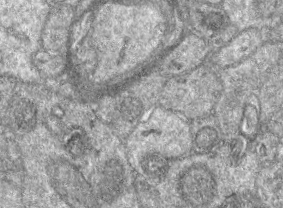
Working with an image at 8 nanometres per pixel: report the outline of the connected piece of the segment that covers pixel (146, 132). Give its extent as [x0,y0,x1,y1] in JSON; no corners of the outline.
[124,105,192,175]

